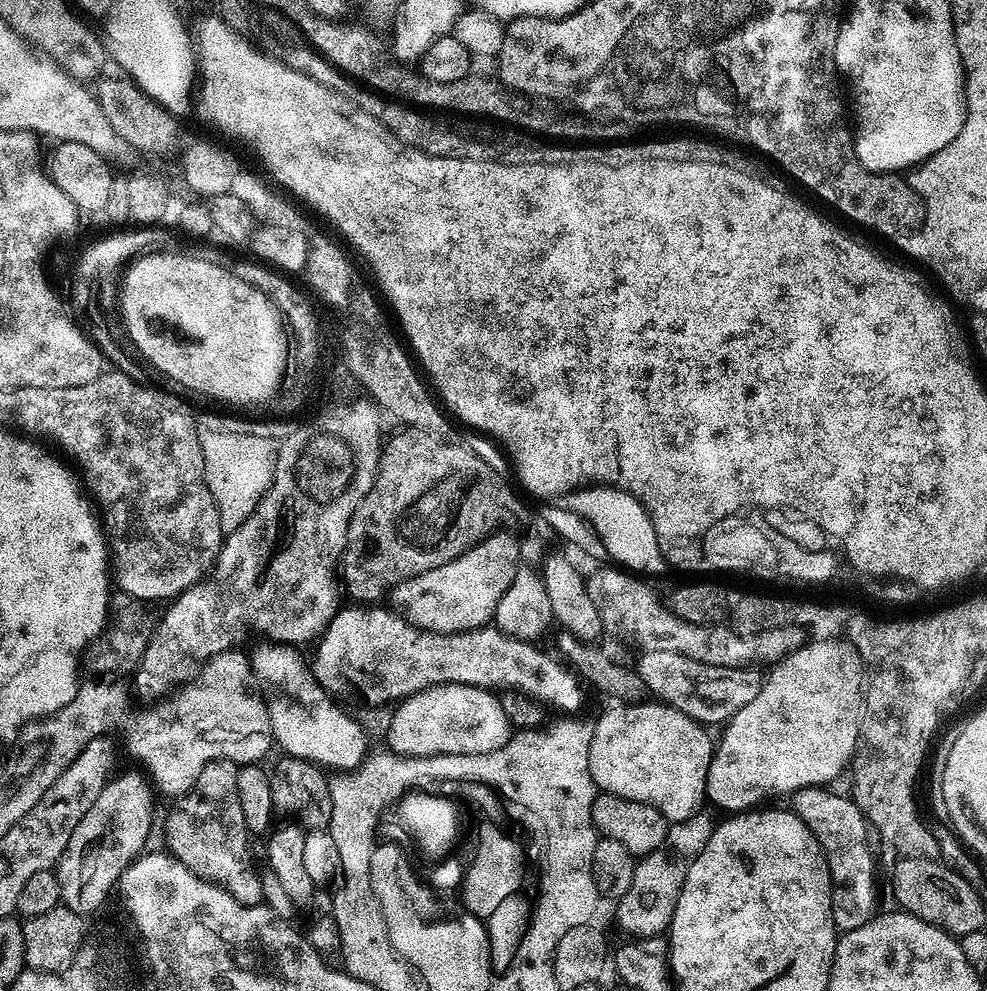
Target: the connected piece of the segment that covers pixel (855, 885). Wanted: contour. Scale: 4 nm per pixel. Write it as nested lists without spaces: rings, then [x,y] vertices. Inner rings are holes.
[[[828,786],[799,788],[791,793],[791,811],[818,838],[832,875],[832,917],[837,929],[849,932],[877,915],[876,868],[872,865],[872,848],[868,845],[869,823],[854,800],[839,796]]]

